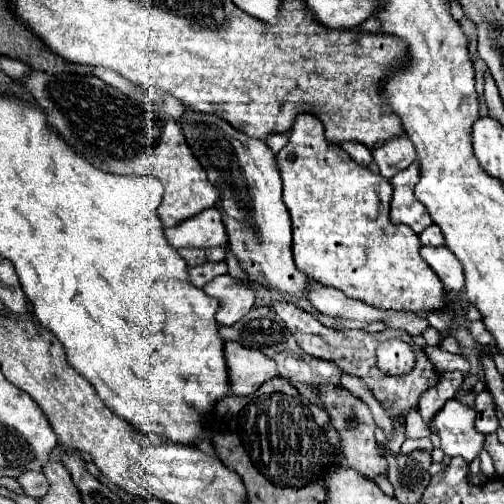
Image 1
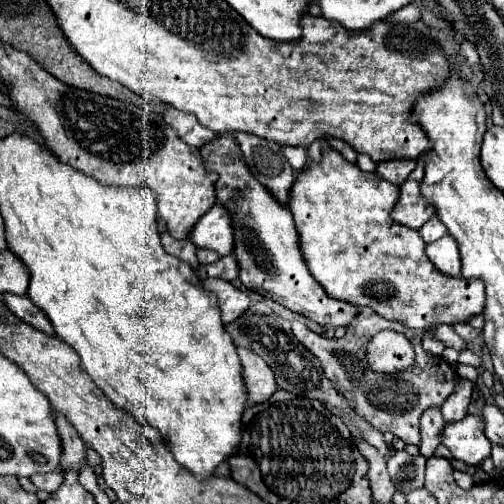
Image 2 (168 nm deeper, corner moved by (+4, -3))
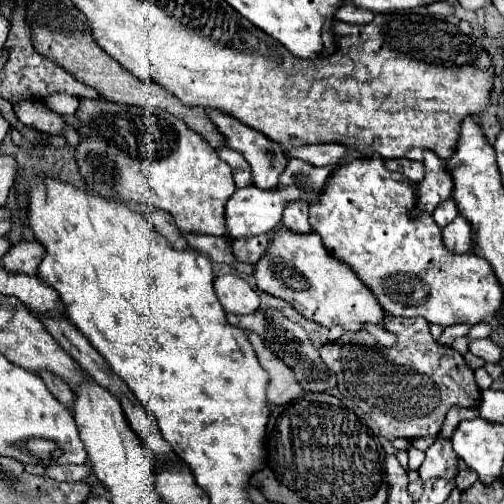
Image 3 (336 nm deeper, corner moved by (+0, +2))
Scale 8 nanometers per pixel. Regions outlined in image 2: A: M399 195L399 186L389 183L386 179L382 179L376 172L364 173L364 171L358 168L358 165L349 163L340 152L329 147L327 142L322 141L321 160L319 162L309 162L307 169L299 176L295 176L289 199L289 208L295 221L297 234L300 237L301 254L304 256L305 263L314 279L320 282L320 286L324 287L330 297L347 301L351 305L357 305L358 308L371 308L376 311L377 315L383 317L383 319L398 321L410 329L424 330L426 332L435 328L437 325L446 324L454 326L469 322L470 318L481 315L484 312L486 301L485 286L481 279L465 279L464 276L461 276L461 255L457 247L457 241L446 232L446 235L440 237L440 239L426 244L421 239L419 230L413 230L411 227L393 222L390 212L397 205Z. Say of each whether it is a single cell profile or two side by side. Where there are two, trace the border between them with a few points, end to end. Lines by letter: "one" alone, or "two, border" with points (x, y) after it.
A: two, border (426, 244), (424, 250), (438, 269), (448, 275), (460, 275)

